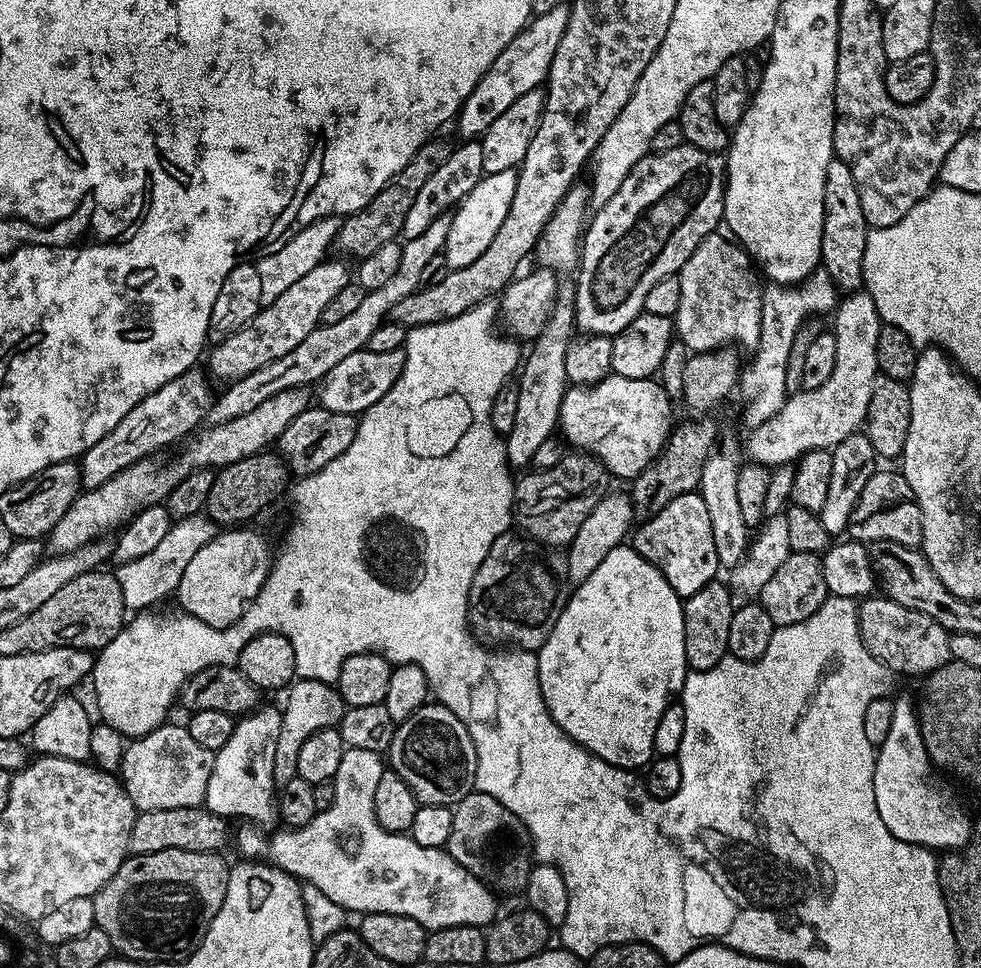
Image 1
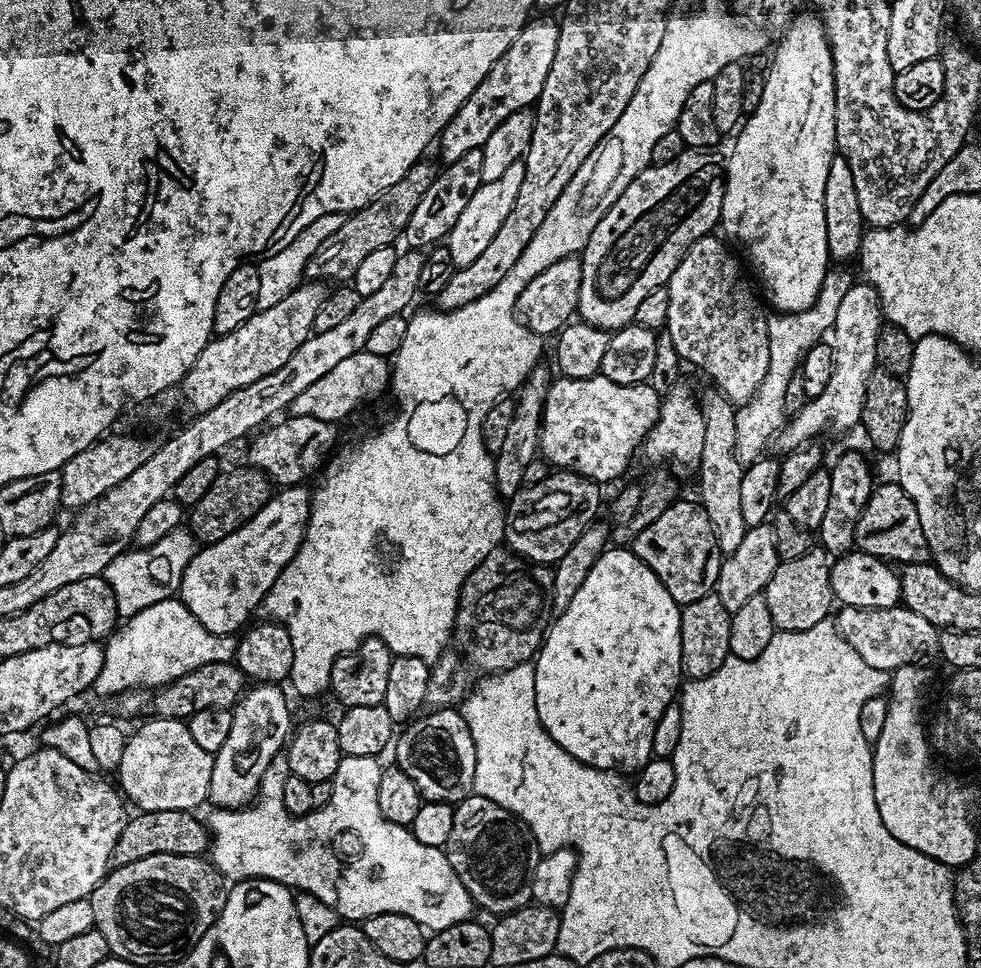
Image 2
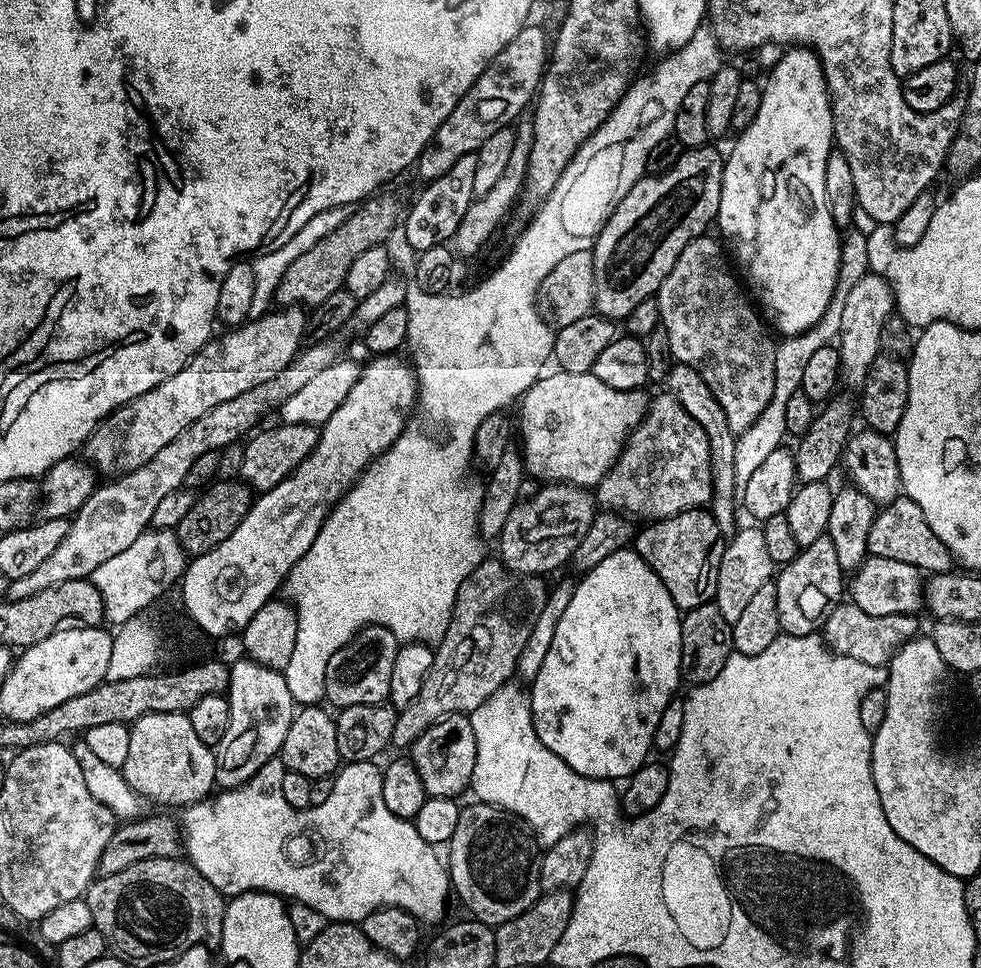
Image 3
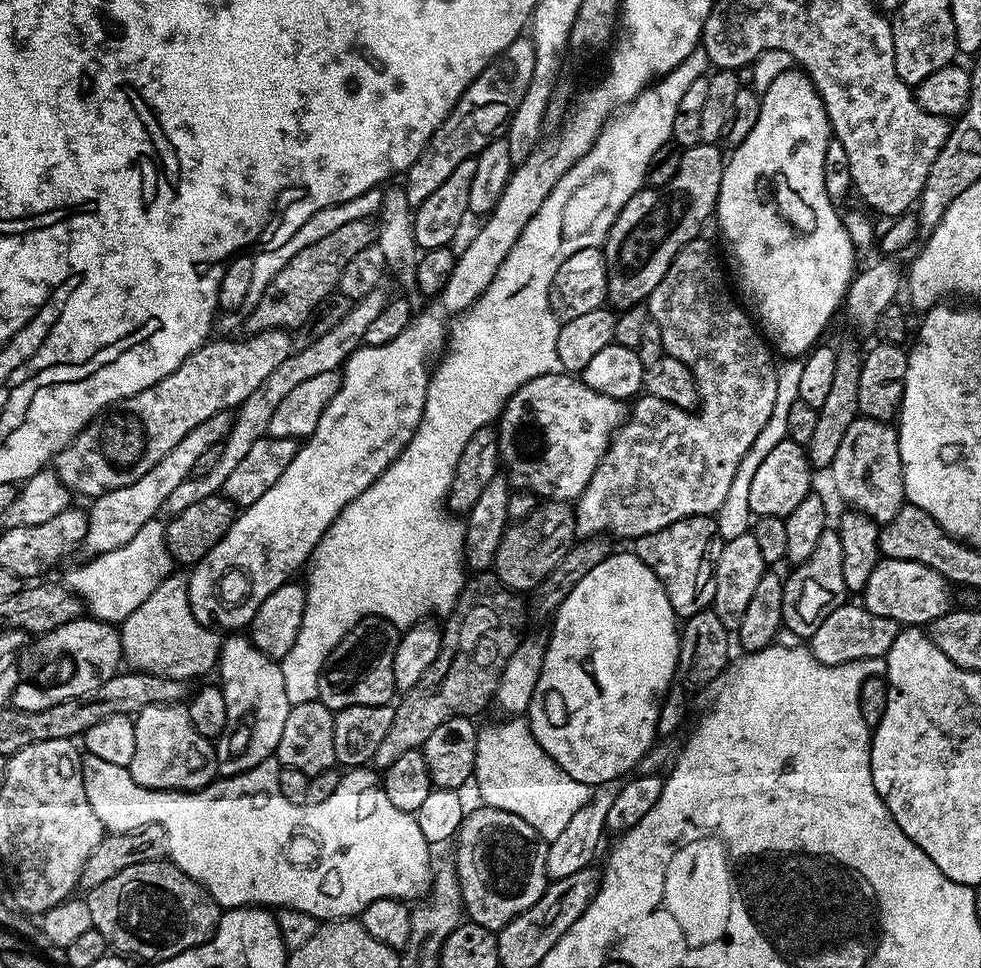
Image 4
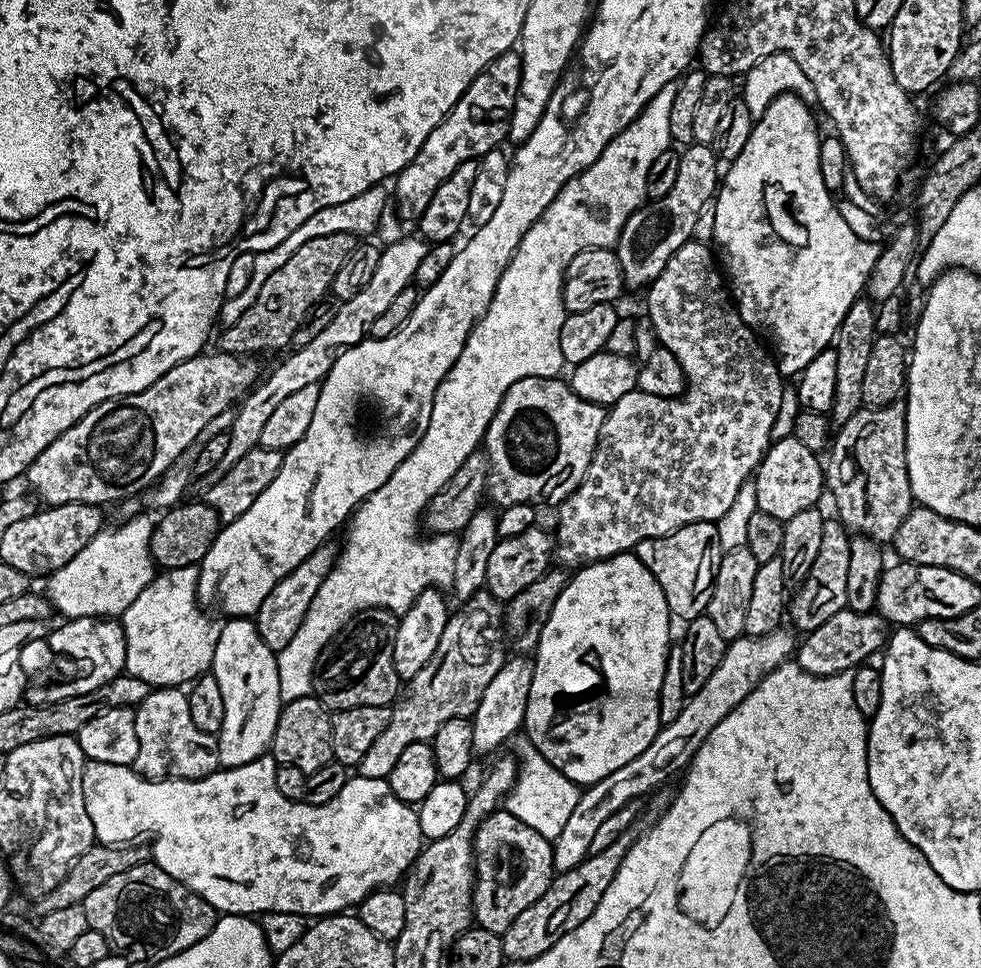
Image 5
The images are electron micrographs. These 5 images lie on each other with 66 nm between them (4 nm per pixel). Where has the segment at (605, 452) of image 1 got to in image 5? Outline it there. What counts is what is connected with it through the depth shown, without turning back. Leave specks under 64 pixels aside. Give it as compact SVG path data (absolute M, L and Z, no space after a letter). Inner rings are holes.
M531 376L514 382L482 441L488 454L487 499L501 509L519 504L560 505L582 482L605 415L603 405L580 398L568 382L555 376Z

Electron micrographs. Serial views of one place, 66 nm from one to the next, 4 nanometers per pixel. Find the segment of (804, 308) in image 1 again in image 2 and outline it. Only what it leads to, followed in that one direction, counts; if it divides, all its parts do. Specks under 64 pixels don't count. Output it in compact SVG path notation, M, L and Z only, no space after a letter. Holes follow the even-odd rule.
M843 265L829 267L826 278L820 287L818 298L806 311L771 313L767 320L767 338L769 339L769 363L766 374L758 390L751 399L736 410L736 448L737 456L743 464L759 459L766 444L783 428L785 417L786 387L792 374L799 369L805 354L818 344L832 329L835 315L843 295L856 283L856 277Z

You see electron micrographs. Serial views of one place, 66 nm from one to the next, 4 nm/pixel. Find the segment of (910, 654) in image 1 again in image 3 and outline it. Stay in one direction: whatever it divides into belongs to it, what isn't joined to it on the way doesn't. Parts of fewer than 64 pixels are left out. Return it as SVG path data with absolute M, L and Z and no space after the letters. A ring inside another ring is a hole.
M841 602L826 618L822 629L822 639L833 652L842 654L846 658L854 658L858 662L866 662L870 666L884 666L891 661L892 656L906 642L916 639L915 615L906 614L866 614L866 610L858 610L850 602Z

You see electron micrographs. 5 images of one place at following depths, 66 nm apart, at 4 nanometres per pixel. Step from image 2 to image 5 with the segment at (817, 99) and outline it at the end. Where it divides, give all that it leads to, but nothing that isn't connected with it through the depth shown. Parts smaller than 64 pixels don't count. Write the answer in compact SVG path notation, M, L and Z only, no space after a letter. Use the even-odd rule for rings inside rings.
M784 92L763 112L753 123L752 133L746 146L742 146L742 154L734 158L727 165L728 173L723 173L718 184L718 191L714 197L714 230L712 240L715 247L728 255L728 268L726 264L726 280L730 285L730 296L734 301L736 309L740 312L741 318L746 321L754 330L765 328L772 335L772 340L776 343L774 348L774 359L779 367L780 375L784 378L799 377L800 373L822 354L824 348L829 347L836 339L836 332L842 325L842 320L846 316L847 310L853 306L856 300L861 299L862 293L868 287L868 279L874 270L874 262L878 262L880 248L875 243L863 241L858 238L848 226L846 221L839 214L839 207L834 199L833 193L829 192L826 182L822 182L822 170L818 166L818 150L822 139L822 132L816 129L817 113L808 109L809 101L803 96L798 96L794 92Z

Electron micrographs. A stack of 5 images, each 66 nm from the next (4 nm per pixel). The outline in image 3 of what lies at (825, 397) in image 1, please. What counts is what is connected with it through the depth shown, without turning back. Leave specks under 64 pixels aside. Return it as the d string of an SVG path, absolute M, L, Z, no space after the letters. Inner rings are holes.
M867 274L859 279L846 297L836 346L839 350L840 379L844 384L848 383L853 390L863 385L874 358L881 353L882 323L891 316L894 307L892 287L881 276L875 274Z

